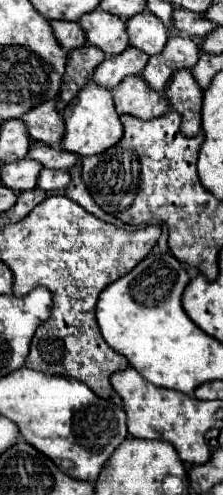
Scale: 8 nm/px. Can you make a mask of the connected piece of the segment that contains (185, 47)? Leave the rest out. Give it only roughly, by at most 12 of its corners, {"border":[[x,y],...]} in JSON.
{"border":[[171,37],[141,77],[163,93],[171,75],[191,69],[199,47],[189,37]]}

